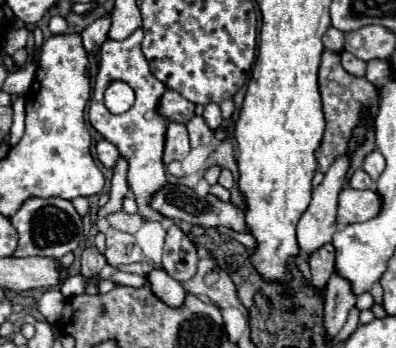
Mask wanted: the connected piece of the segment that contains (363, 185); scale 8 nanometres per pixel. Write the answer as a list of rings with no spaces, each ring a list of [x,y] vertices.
[[[359,168],[359,170],[355,170],[349,186],[351,186],[351,188],[357,188],[357,190],[367,190],[367,188],[375,188],[375,182],[367,176],[367,172],[363,172],[363,170]]]

